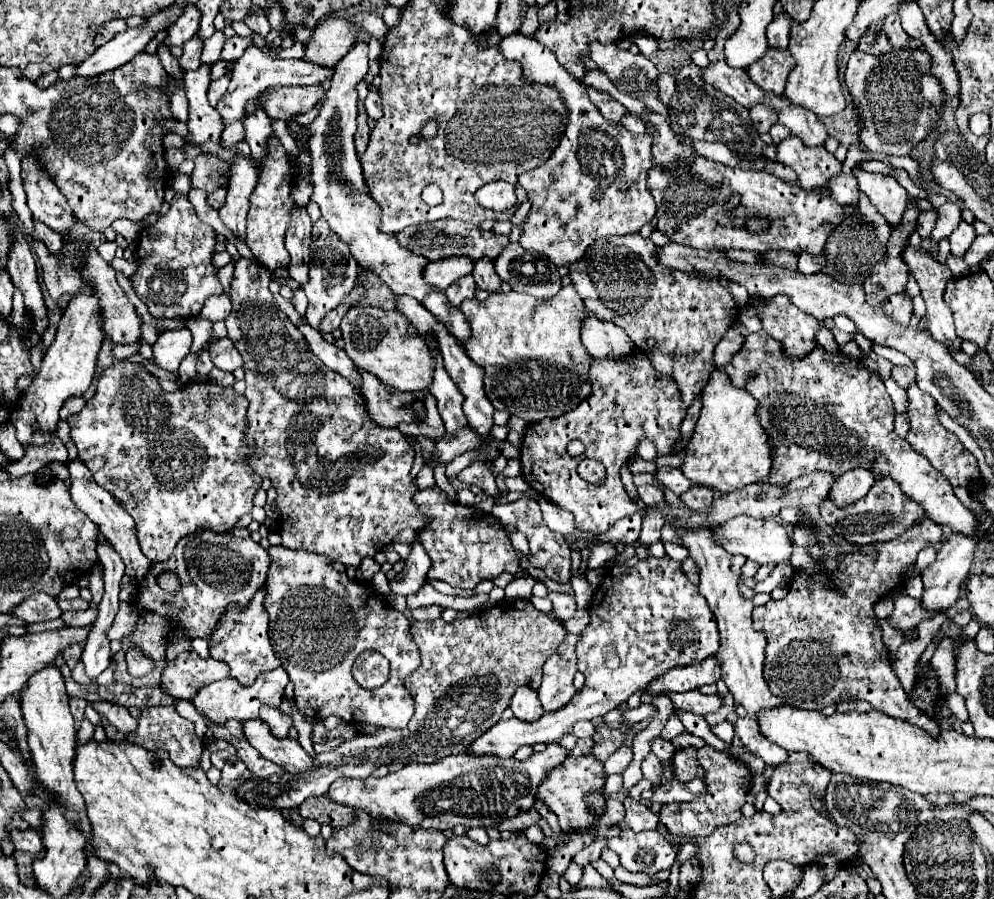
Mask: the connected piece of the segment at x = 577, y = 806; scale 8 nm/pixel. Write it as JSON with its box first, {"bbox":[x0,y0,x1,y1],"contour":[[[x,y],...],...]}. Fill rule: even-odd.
{"bbox":[539,754,607,832],"contour":[[[587,754],[581,758],[567,758],[561,766],[551,770],[551,774],[545,778],[543,786],[539,786],[539,798],[559,816],[559,826],[563,832],[591,828],[593,810],[587,804],[587,796],[593,792],[603,792],[605,778],[607,778],[607,774],[603,770],[603,764],[593,754]]]}

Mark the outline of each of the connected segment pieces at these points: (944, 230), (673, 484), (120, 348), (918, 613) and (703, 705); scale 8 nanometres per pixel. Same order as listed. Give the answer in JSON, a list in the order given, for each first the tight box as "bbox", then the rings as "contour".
[{"bbox":[925,202,961,244],"contour":[[[947,202],[943,206],[929,204],[929,206],[925,206],[925,210],[937,210],[937,222],[935,222],[935,228],[933,228],[931,236],[929,236],[929,240],[933,244],[947,238],[961,222],[961,210],[959,210],[959,206],[955,202]]]},{"bbox":[655,466,693,494],"contour":[[[669,466],[657,468],[655,478],[657,478],[657,482],[659,482],[661,486],[669,488],[669,490],[675,492],[675,494],[683,494],[683,492],[687,492],[687,490],[693,486],[693,482],[687,480],[687,478],[683,476],[681,470],[677,470],[677,468],[669,468]]]},{"bbox":[112,340,142,360],"contour":[[[142,340],[133,345],[115,345],[112,349],[112,356],[115,360],[128,358],[138,353],[142,344]]]},{"bbox":[889,594,933,632],"contour":[[[899,594],[895,598],[895,610],[889,616],[889,624],[895,630],[903,630],[905,632],[905,630],[915,628],[921,620],[927,620],[931,616],[933,616],[931,612],[925,612],[919,606],[919,600],[915,600],[915,598],[907,596],[907,594]]]},{"bbox":[663,690,721,716],"contour":[[[699,690],[683,692],[683,694],[675,694],[675,692],[663,692],[663,694],[671,698],[671,702],[677,710],[693,712],[693,714],[699,714],[699,716],[705,716],[709,712],[717,712],[721,708],[721,698],[717,694],[705,696]]]}]

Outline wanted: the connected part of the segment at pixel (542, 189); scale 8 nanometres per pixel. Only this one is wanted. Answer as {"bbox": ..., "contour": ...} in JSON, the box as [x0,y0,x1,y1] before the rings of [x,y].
{"bbox":[499,34,655,266],"contour":[[[511,34],[507,38],[501,38],[499,50],[507,60],[517,60],[523,66],[523,74],[531,82],[553,84],[561,98],[567,102],[567,108],[571,108],[569,126],[551,158],[543,166],[519,176],[519,186],[525,188],[531,202],[531,212],[523,226],[519,244],[525,250],[545,254],[555,266],[569,266],[573,262],[579,262],[585,250],[601,236],[623,236],[639,232],[639,228],[651,222],[651,218],[655,216],[655,200],[647,190],[647,172],[651,170],[651,136],[635,136],[623,126],[611,126],[611,122],[607,122],[599,114],[595,104],[589,100],[585,86],[567,70],[563,70],[563,66],[559,66],[551,50],[547,50],[533,38],[527,38],[523,34]]]}

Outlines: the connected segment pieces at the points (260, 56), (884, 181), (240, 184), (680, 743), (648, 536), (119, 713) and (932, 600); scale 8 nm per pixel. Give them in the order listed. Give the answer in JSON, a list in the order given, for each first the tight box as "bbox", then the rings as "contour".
[{"bbox":[217,46,335,124],"contour":[[[251,46],[251,48],[247,48],[247,52],[233,64],[233,70],[231,70],[231,84],[229,84],[225,96],[219,100],[217,112],[223,116],[223,122],[225,122],[225,124],[231,124],[231,122],[243,118],[247,100],[255,100],[255,98],[257,98],[263,90],[267,90],[269,86],[309,86],[309,84],[321,84],[321,82],[325,82],[325,80],[331,80],[333,72],[335,72],[333,68],[319,66],[319,64],[309,62],[309,60],[279,60],[279,58],[271,58],[271,56],[263,54],[261,48]]]},{"bbox":[853,166,909,226],"contour":[[[859,166],[853,168],[853,174],[859,182],[859,190],[867,194],[869,202],[877,208],[877,212],[889,222],[889,226],[897,226],[909,202],[905,188],[901,188],[891,176],[865,172]]]},{"bbox":[219,156,257,240],"contour":[[[235,156],[231,178],[227,186],[227,202],[219,208],[219,218],[239,240],[245,240],[245,216],[249,210],[249,196],[257,182],[257,166],[249,158]]]},{"bbox":[671,732,707,750],"contour":[[[684,732],[683,734],[677,736],[671,742],[676,750],[680,750],[689,746],[694,746],[697,749],[703,746],[707,746],[704,740],[687,732]]]},{"bbox":[639,514,663,546],"contour":[[[651,514],[651,518],[643,518],[643,528],[639,534],[639,542],[645,546],[651,546],[655,542],[661,542],[661,528],[663,528],[663,518],[659,514]]]},{"bbox":[93,700,137,736],"contour":[[[101,700],[101,702],[93,702],[93,708],[95,708],[101,716],[105,716],[105,718],[117,728],[117,734],[119,734],[119,736],[129,734],[129,732],[133,730],[135,722],[137,722],[137,720],[129,714],[129,710],[127,710],[125,706],[117,706],[117,704],[111,704],[111,702]]]},{"bbox":[921,534,975,612],"contour":[[[951,534],[951,538],[947,542],[941,544],[939,552],[937,552],[937,560],[933,566],[929,566],[925,572],[921,572],[923,576],[923,584],[925,584],[925,592],[921,596],[921,606],[925,610],[931,612],[945,612],[951,606],[955,606],[955,602],[961,596],[961,586],[969,576],[969,566],[975,554],[975,542],[971,542],[971,538],[963,538],[959,534]]]}]

